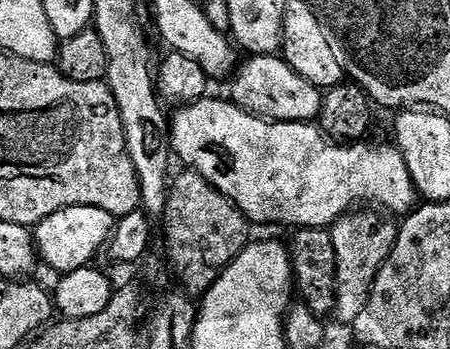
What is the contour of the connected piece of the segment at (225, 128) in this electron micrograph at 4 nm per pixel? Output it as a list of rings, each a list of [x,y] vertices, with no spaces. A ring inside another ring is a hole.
[[[205,96],[199,98],[196,102],[190,102],[179,107],[180,110],[170,118],[170,133],[172,136],[172,149],[175,157],[180,158],[185,163],[185,167],[197,170],[212,186],[218,188],[224,196],[233,202],[240,209],[249,223],[256,222],[281,222],[284,226],[292,226],[291,228],[303,228],[305,226],[319,226],[321,228],[331,227],[333,222],[337,222],[343,214],[349,213],[353,209],[352,202],[368,202],[364,204],[376,204],[372,202],[381,202],[388,211],[393,215],[400,214],[404,216],[409,213],[417,205],[418,195],[416,193],[416,185],[412,182],[410,172],[406,168],[406,160],[400,155],[399,149],[395,145],[389,146],[367,146],[368,142],[361,140],[355,144],[341,144],[334,142],[325,137],[319,125],[312,122],[273,122],[266,118],[259,118],[253,114],[248,114],[241,107],[237,106],[231,100],[223,102],[220,98],[212,98],[213,96]]]

